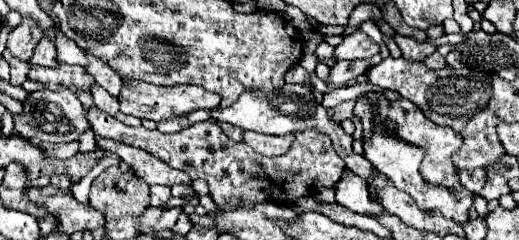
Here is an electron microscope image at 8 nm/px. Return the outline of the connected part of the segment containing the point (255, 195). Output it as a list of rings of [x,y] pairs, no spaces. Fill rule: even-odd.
[[[97,105],[89,107],[87,113],[95,135],[121,141],[125,145],[133,145],[145,149],[153,157],[161,159],[173,169],[185,171],[191,179],[205,179],[209,185],[209,195],[217,203],[221,211],[231,211],[241,205],[263,203],[263,199],[271,201],[295,201],[297,197],[319,191],[331,183],[339,181],[339,175],[345,169],[343,159],[335,153],[329,135],[321,135],[317,129],[307,129],[295,135],[293,147],[283,157],[261,157],[247,143],[231,141],[217,123],[203,121],[191,125],[179,133],[159,133],[149,131],[145,127],[127,127],[115,117],[101,111]]]

